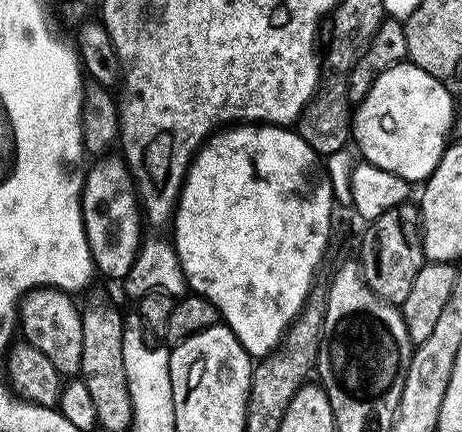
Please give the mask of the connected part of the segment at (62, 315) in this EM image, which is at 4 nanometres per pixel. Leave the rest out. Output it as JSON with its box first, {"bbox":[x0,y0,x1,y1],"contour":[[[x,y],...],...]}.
{"bbox":[16,285,82,376],"contour":[[[39,285],[26,291],[16,307],[16,322],[20,330],[22,326],[21,337],[40,348],[40,352],[44,352],[44,356],[48,356],[48,360],[52,360],[57,370],[66,376],[77,375],[82,368],[82,316],[79,303],[70,298],[73,297],[57,286]]]}

